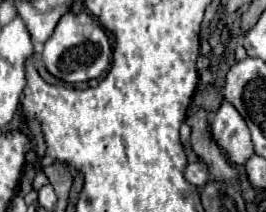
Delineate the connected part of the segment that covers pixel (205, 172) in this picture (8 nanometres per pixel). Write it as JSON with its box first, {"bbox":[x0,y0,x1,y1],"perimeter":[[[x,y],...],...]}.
{"bbox":[185,162,209,188],"perimeter":[[[195,162],[195,164],[189,164],[187,170],[185,170],[185,178],[195,184],[197,188],[203,188],[207,182],[209,182],[209,168],[205,162]]]}

